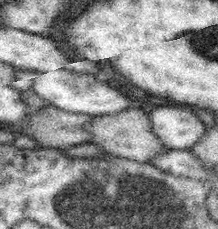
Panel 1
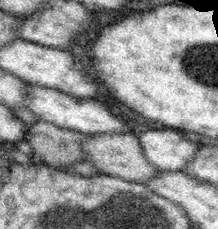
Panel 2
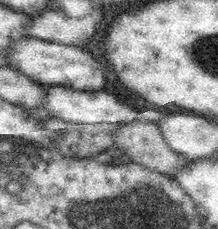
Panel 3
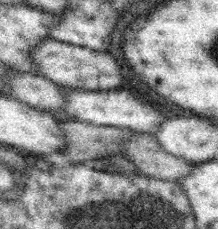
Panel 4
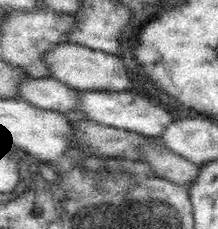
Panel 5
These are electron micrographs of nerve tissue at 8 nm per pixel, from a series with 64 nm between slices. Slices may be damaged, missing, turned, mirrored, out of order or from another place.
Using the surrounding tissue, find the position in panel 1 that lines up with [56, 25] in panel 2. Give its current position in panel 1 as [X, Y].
[49, 15]

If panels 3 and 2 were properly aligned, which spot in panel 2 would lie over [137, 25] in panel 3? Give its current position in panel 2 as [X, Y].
[136, 36]

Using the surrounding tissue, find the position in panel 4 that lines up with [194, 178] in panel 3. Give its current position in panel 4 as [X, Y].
[188, 178]

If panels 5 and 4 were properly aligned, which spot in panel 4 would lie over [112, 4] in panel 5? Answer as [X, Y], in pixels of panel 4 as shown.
[112, 5]

